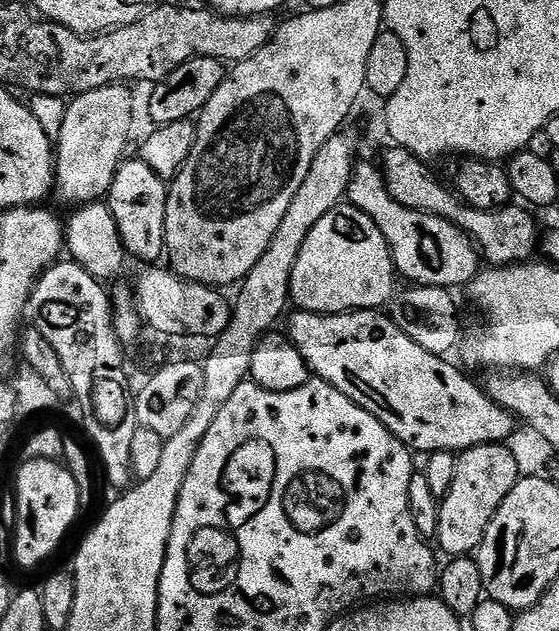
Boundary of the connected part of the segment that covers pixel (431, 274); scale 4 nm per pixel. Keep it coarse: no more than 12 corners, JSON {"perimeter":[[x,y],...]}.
{"perimeter":[[357,161],[347,201],[386,236],[397,275],[467,287],[475,242],[398,204],[381,167]]}

